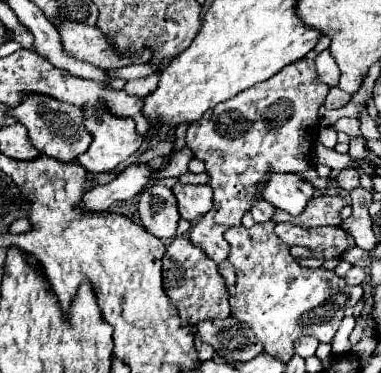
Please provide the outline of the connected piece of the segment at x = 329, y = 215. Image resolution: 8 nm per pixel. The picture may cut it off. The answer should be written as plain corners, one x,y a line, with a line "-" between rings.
317,195
307,203
307,209
299,215
283,213
281,209
275,209
275,223
293,223
299,227
319,227
319,225
339,225
339,211
347,205
345,199
335,195

